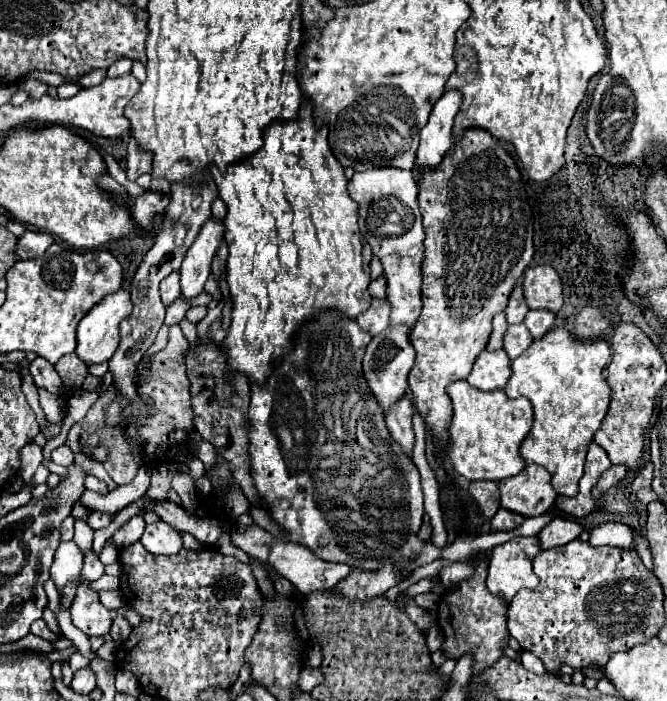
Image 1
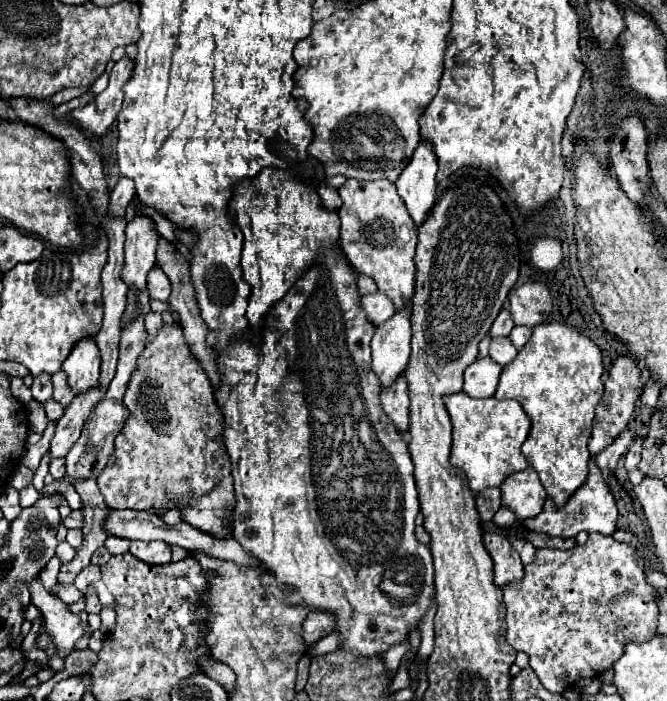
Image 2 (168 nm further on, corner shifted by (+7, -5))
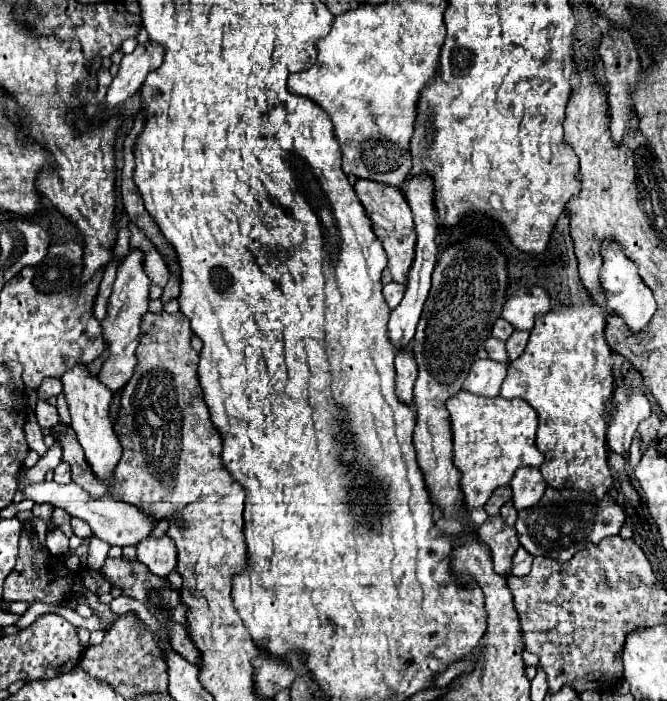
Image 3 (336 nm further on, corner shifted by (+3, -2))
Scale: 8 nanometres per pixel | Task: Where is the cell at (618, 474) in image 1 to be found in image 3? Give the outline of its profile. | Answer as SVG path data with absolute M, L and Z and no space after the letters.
M634 390L626 402L618 402L614 418L608 424L608 434L606 434L608 448L616 454L626 454L638 424L648 416L650 416L650 402L638 390Z

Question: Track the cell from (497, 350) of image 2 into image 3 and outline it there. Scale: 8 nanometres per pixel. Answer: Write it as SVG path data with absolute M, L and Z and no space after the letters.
M490 336L486 342L484 342L486 350L488 350L488 356L496 362L508 362L508 352L506 352L506 344L494 336Z

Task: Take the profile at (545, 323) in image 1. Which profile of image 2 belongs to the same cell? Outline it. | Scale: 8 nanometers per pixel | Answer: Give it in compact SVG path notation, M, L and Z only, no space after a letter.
M520 325L520 327L514 327L514 329L512 329L512 333L510 333L510 341L512 341L512 345L514 345L516 349L522 349L522 347L528 343L530 335L532 335L532 329Z

